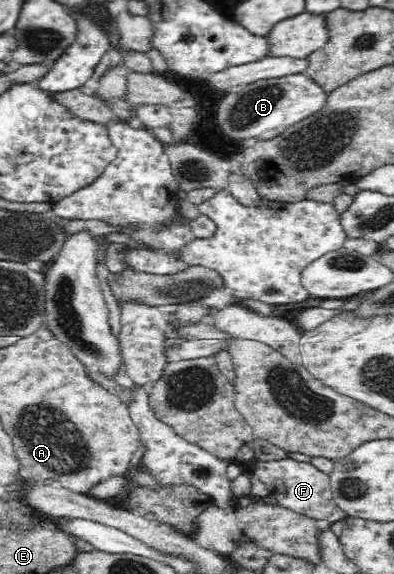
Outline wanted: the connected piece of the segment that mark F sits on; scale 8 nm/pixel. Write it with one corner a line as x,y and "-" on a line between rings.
286,458
281,461
259,461
255,463
253,477
261,480
275,497
277,504
297,514
319,520
323,524
333,524
348,517
335,502
333,502
333,489
330,487
330,475
325,475
303,461

